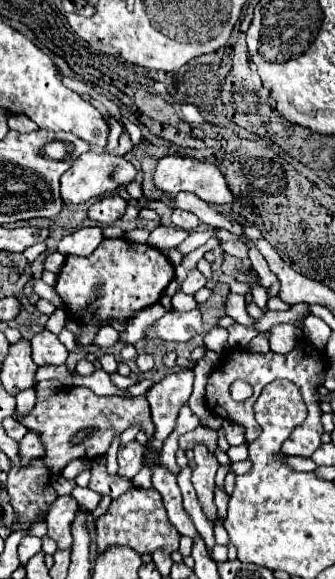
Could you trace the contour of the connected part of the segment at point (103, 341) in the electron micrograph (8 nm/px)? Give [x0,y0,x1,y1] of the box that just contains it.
[95,329,115,349]

